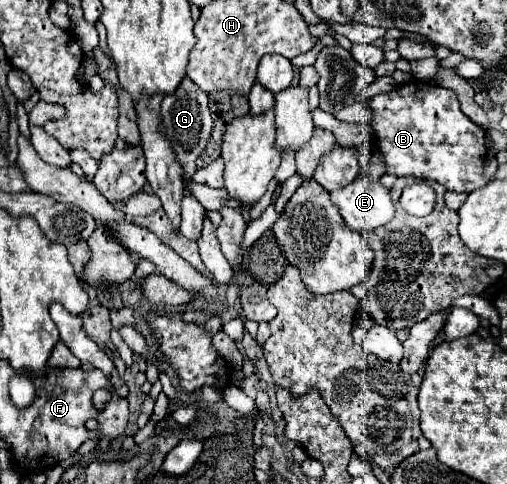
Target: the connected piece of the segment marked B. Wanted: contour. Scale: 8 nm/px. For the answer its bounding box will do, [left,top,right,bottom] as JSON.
[371,82,487,194]

